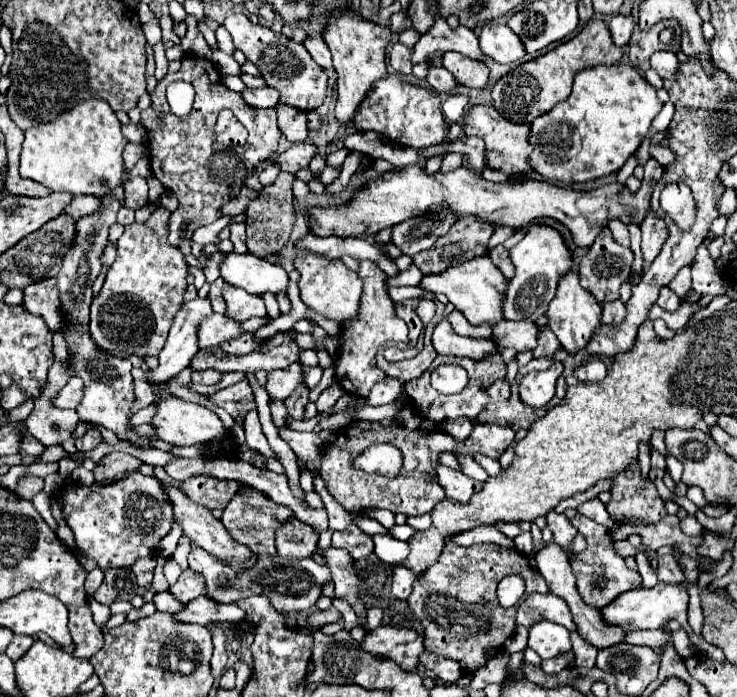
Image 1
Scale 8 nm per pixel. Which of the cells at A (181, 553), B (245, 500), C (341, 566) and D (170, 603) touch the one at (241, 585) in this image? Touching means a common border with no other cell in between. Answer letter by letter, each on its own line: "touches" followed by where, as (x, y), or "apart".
A: touches (189, 554)
B: touches (266, 553)
C: touches (329, 570)
D: apart

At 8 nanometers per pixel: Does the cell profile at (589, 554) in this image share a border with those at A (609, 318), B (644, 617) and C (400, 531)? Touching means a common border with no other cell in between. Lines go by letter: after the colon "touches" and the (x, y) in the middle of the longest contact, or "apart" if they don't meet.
A: apart
B: touches (619, 595)
C: apart

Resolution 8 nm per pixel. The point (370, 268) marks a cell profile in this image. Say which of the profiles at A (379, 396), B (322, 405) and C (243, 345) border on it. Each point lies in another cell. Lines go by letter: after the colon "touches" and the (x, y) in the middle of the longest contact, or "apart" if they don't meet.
A: touches (372, 388)
B: touches (340, 386)
C: apart

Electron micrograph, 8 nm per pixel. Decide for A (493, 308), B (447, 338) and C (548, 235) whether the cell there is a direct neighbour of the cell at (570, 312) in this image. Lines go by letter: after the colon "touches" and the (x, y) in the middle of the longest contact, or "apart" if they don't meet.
A: apart
B: apart
C: touches (556, 290)

